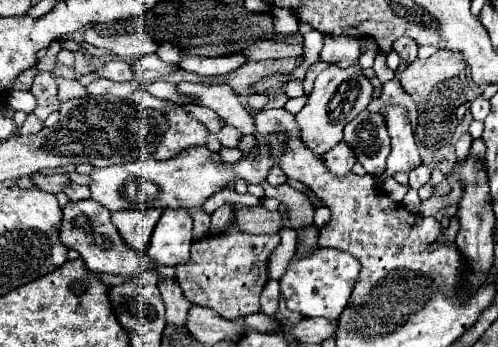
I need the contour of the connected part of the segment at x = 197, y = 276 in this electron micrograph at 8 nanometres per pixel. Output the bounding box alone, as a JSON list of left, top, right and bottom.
[175,223,279,319]

